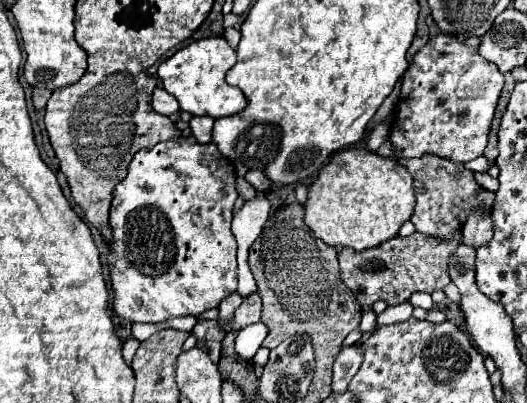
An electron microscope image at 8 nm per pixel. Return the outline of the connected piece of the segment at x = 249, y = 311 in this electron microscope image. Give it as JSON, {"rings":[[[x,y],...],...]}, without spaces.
{"rings":[[[251,294],[243,300],[243,304],[235,310],[235,330],[241,330],[247,324],[255,324],[261,318],[261,296],[259,294]]]}

